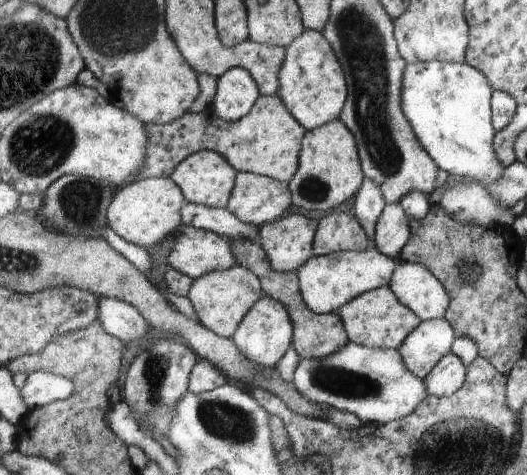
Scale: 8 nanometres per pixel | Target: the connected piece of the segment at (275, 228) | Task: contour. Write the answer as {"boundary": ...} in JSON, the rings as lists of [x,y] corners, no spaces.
{"boundary":[[[305,212],[292,214],[260,227],[260,245],[280,272],[296,272],[315,256],[315,235],[319,221]]]}

